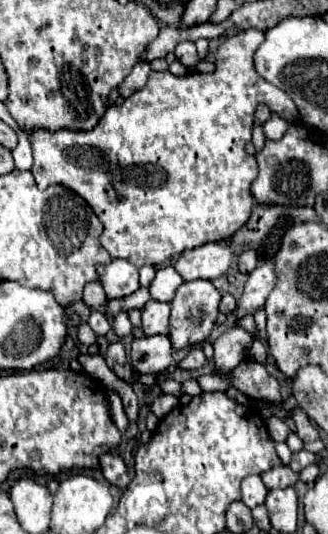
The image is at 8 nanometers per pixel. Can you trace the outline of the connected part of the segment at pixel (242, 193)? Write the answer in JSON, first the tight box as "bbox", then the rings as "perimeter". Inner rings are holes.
{"bbox":[31,31,297,267],"perimeter":[[[239,31],[233,37],[227,37],[221,43],[216,53],[216,69],[215,73],[207,75],[207,73],[187,73],[183,77],[175,77],[169,71],[157,73],[151,71],[149,81],[143,89],[135,91],[129,99],[123,101],[123,105],[111,105],[107,109],[107,113],[103,115],[101,123],[93,129],[93,131],[33,131],[31,143],[33,143],[33,177],[37,181],[39,189],[47,189],[49,185],[63,185],[75,193],[79,193],[95,211],[95,215],[99,217],[99,221],[103,223],[103,233],[99,235],[101,245],[109,251],[109,255],[113,255],[113,259],[127,259],[137,267],[143,265],[159,265],[165,259],[177,257],[181,255],[185,249],[193,249],[211,241],[221,241],[229,235],[233,235],[251,215],[253,209],[253,197],[249,195],[249,187],[253,183],[253,179],[257,177],[257,161],[253,155],[249,155],[245,151],[245,145],[251,141],[251,129],[253,129],[253,113],[255,107],[259,103],[267,103],[267,107],[273,107],[275,113],[279,113],[281,117],[287,117],[289,121],[295,119],[297,115],[297,107],[295,103],[289,99],[289,95],[285,95],[285,91],[281,91],[279,87],[273,87],[271,83],[267,83],[265,79],[261,79],[253,67],[253,51],[259,47],[263,39],[263,31]]]}

